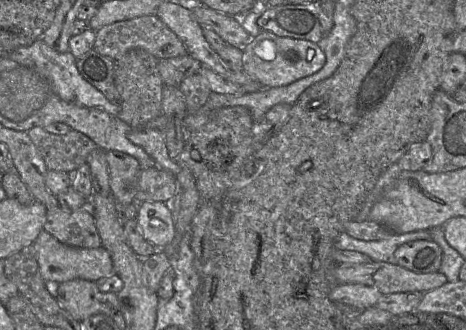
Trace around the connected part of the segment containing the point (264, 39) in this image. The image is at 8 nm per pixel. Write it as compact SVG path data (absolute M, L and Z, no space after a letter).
M261 31L255 37L251 37L241 51L243 71L257 80L264 88L287 86L318 72L326 62L325 53L316 43L280 37L264 31Z

